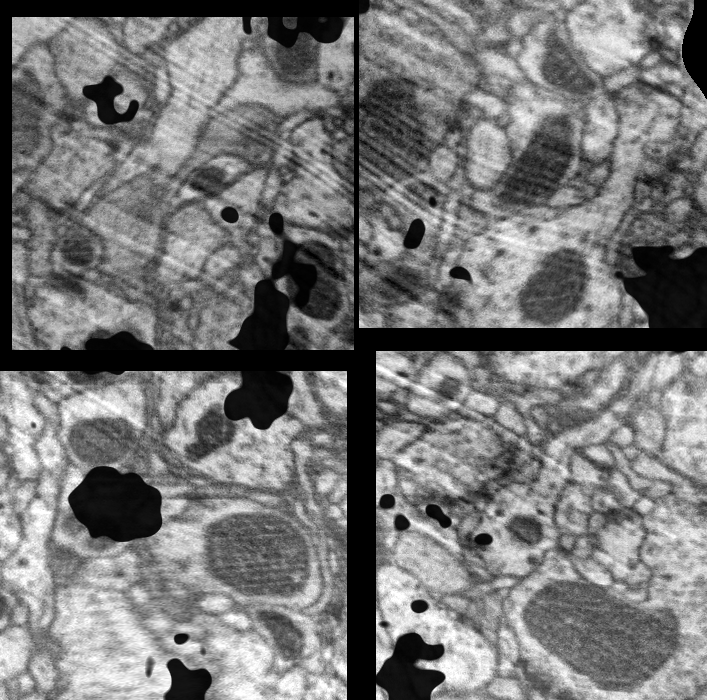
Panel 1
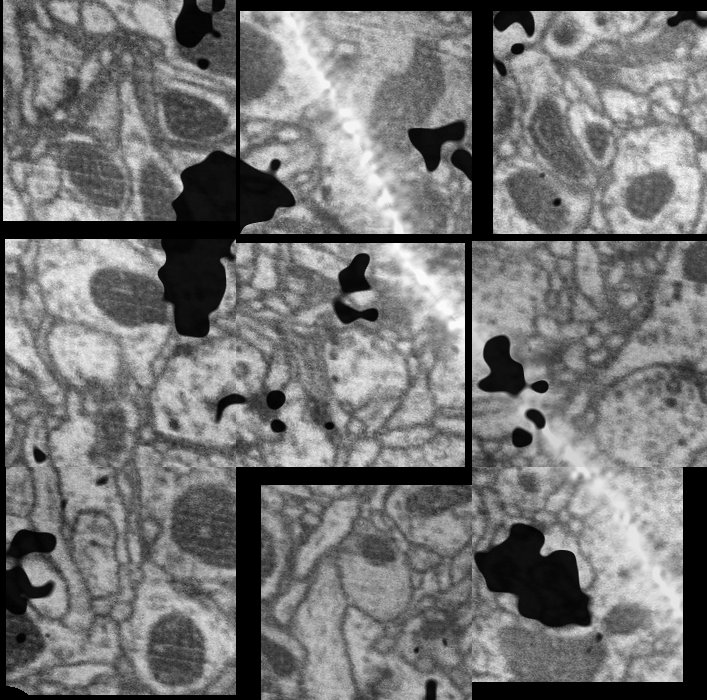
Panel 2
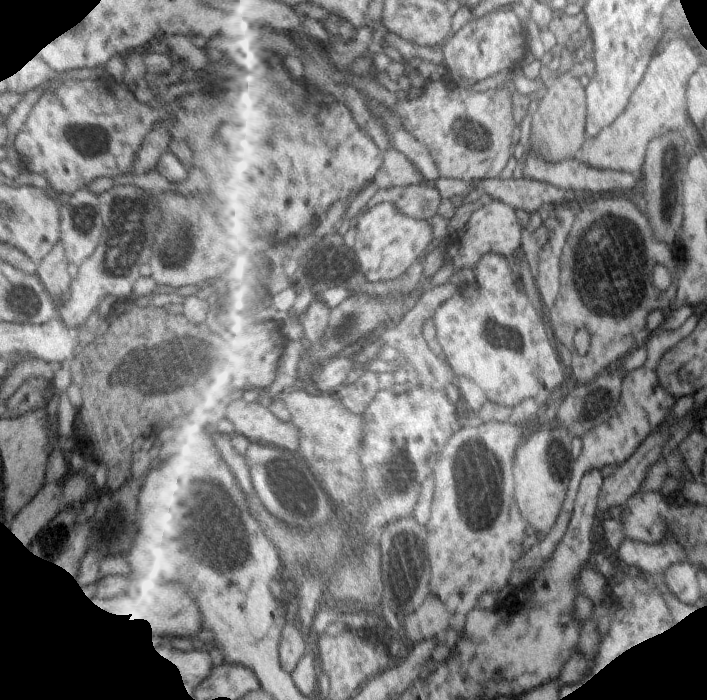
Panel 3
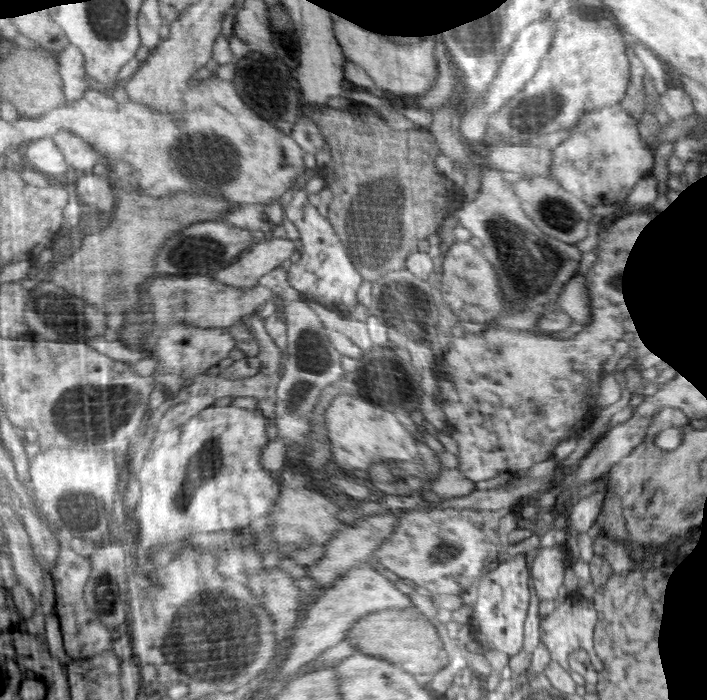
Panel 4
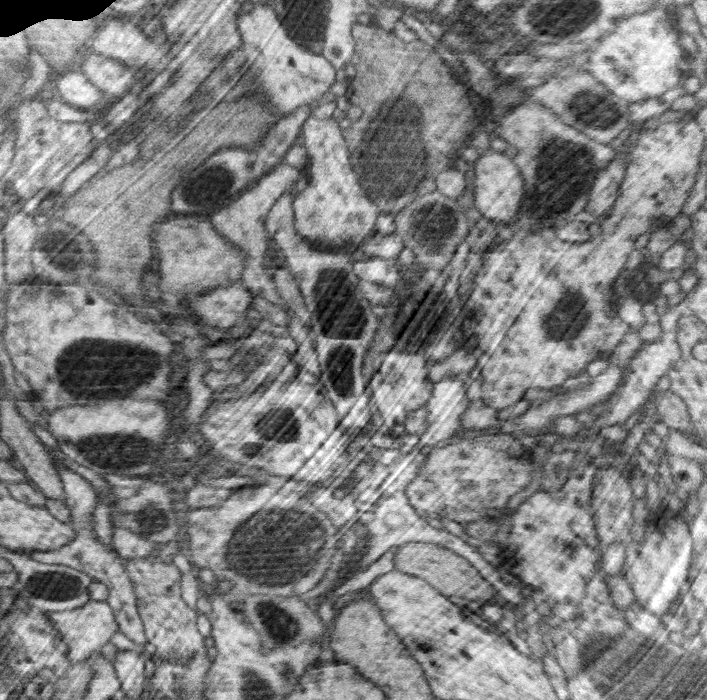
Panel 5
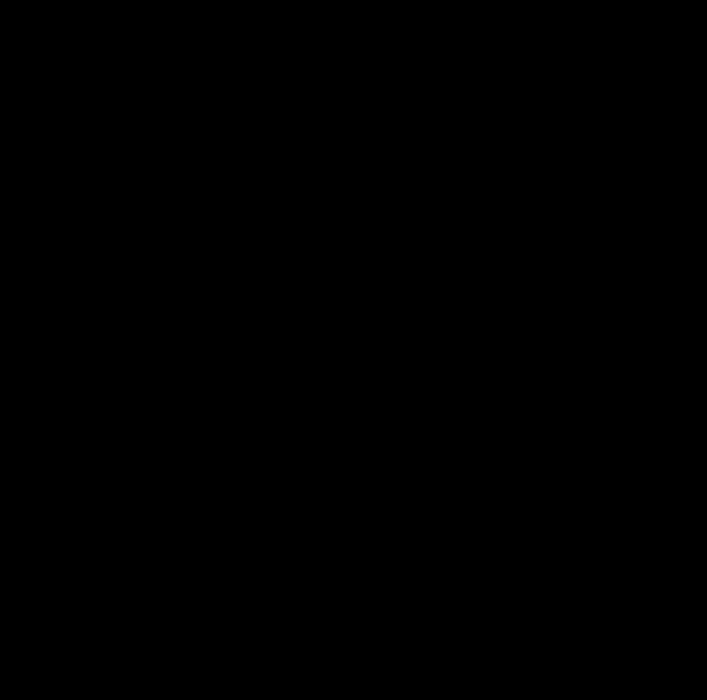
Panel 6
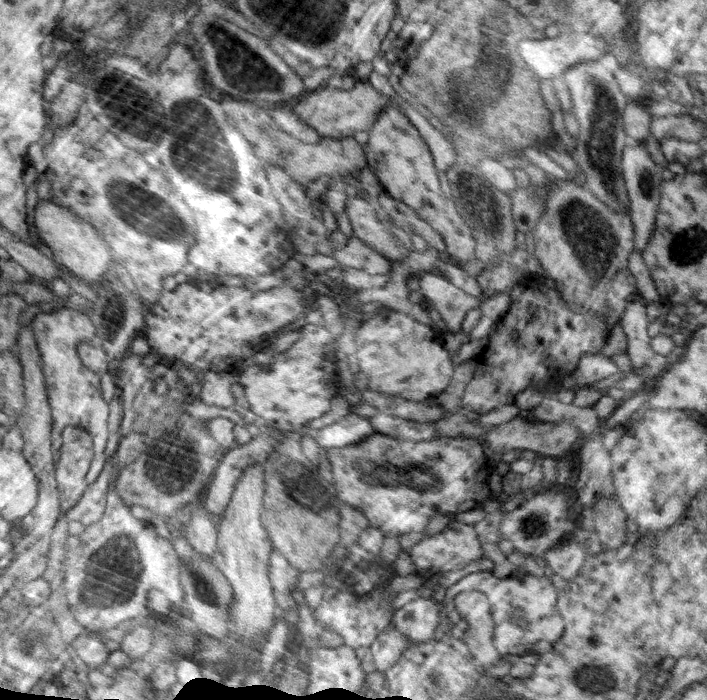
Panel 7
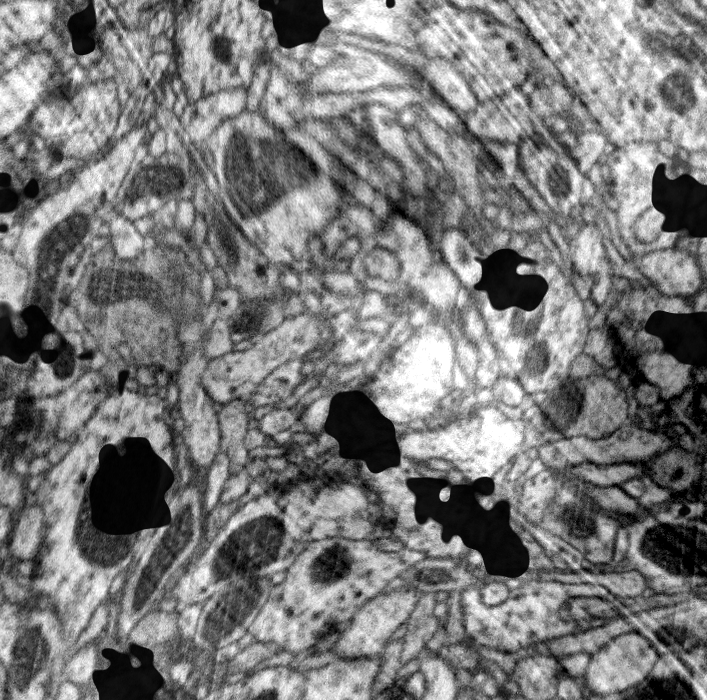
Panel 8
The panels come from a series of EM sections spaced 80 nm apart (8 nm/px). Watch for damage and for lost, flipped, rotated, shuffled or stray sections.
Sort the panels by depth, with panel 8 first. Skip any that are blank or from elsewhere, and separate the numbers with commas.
8, 7, 2, 3, 4, 5, 1

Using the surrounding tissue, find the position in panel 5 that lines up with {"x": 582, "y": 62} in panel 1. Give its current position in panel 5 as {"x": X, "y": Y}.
{"x": 610, "y": 92}

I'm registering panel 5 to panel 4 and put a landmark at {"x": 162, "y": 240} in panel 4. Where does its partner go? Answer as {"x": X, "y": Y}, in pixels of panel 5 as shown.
{"x": 176, "y": 169}

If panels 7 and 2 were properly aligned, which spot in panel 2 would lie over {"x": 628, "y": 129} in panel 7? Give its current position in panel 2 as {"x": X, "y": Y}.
{"x": 571, "y": 97}

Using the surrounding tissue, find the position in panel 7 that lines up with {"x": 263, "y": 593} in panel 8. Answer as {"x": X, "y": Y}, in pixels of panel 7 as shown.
{"x": 134, "y": 145}

